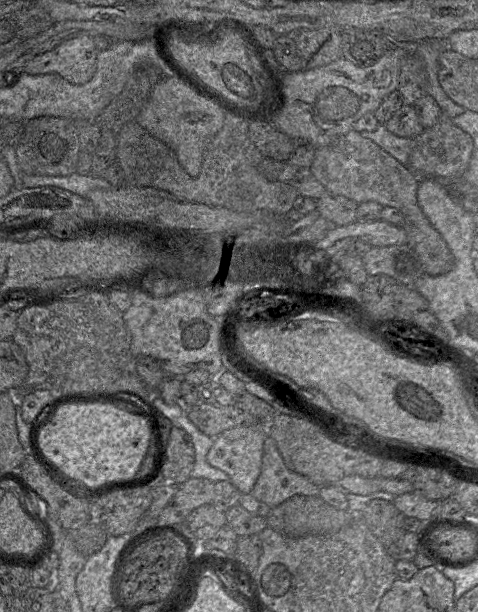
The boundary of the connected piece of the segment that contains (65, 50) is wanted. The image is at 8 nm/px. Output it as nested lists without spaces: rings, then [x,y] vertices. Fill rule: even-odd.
[[[93,37],[68,39],[29,61],[23,72],[30,75],[58,73],[72,84],[85,84],[96,72],[98,50]]]

